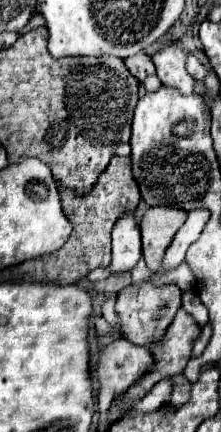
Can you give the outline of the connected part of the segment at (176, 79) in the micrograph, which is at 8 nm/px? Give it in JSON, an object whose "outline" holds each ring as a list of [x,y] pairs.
{"outline":[[[176,44],[164,46],[160,52],[152,56],[156,64],[156,74],[164,86],[174,86],[182,94],[194,92],[196,80],[186,70],[186,52],[178,50]]]}

